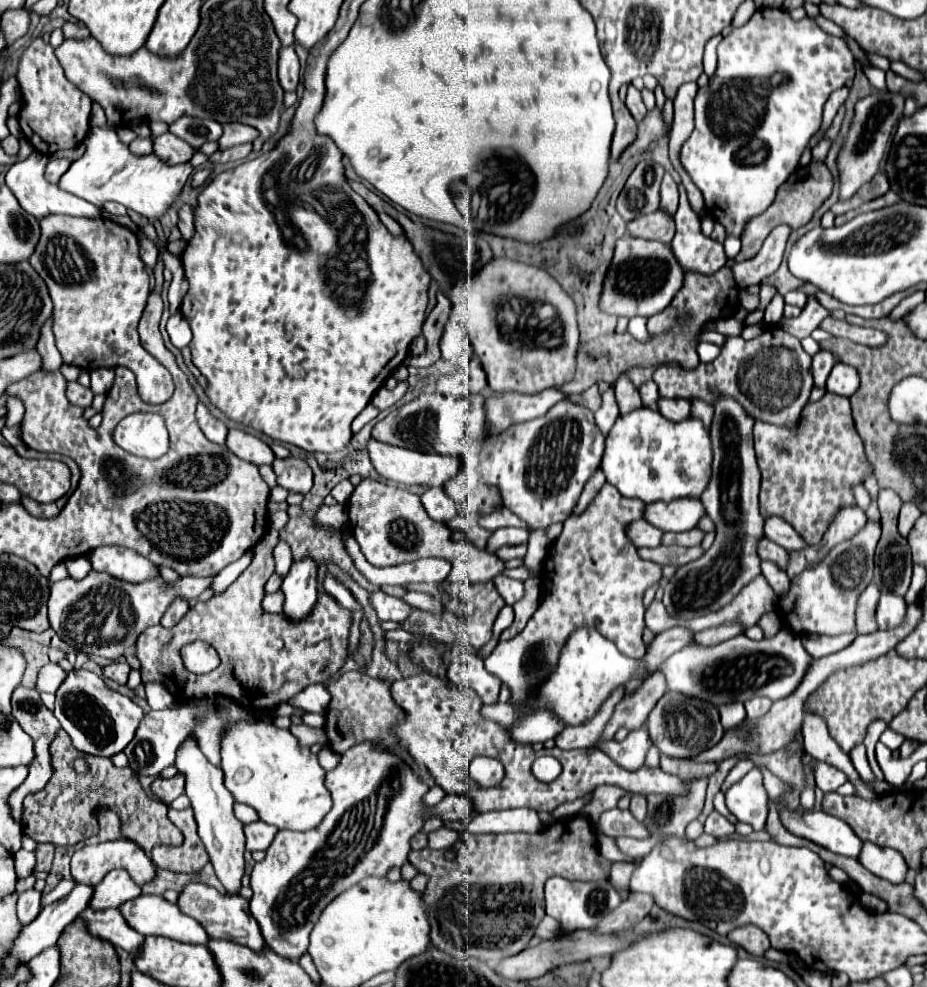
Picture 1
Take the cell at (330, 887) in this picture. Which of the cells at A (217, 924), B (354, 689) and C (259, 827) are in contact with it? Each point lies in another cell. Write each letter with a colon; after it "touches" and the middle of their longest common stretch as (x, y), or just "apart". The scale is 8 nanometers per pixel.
A: touches (257, 924)
B: touches (361, 743)
C: touches (272, 841)

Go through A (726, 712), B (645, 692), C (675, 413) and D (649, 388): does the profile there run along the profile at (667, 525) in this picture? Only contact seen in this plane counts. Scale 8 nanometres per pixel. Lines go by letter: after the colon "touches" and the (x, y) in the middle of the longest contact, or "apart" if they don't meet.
A: apart
B: apart
C: apart
D: apart

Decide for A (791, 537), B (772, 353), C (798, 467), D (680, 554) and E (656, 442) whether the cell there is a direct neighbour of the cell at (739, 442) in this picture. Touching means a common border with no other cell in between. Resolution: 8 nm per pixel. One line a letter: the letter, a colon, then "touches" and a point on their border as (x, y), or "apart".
A: touches (763, 527)
B: touches (739, 402)
C: touches (759, 471)
D: touches (690, 561)
E: touches (712, 462)

